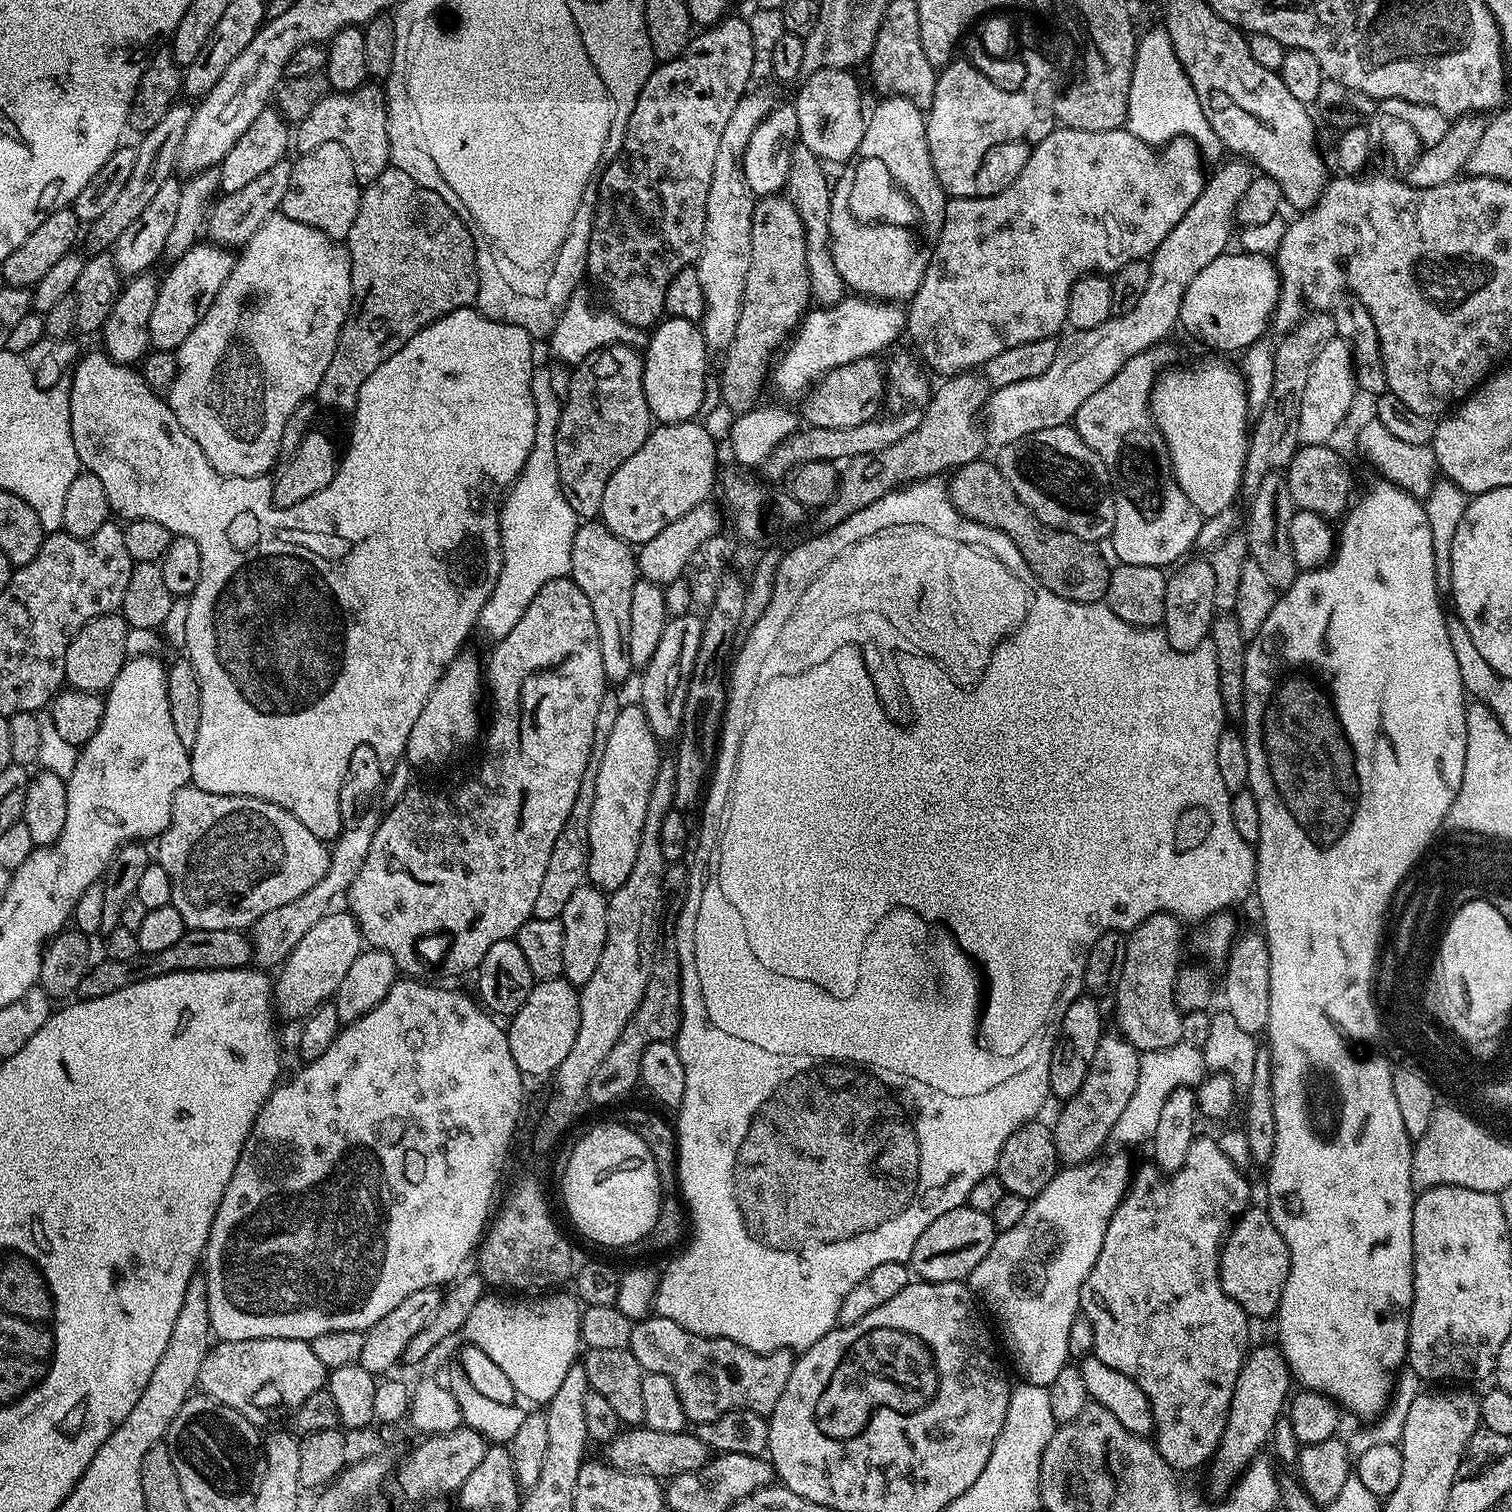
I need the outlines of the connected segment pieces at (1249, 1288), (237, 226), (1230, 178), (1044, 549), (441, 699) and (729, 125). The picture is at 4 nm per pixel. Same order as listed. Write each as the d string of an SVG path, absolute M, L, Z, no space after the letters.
M1249 1206L1244 1215L1233 1223L1224 1237L1220 1253L1220 1281L1222 1288L1234 1302L1244 1308L1249 1318L1260 1320L1275 1317L1282 1302L1282 1290L1286 1290L1286 1278L1290 1278L1290 1250L1286 1238L1278 1234L1278 1226L1263 1207Z
M285 158L274 162L266 174L258 174L254 182L242 186L242 190L223 193L220 201L211 205L206 216L206 236L211 243L223 246L228 250L239 249L250 237L270 218L280 207L282 198L286 194L286 186L290 184L293 161Z
M1225 159L1219 165L1221 168L1207 177L1202 194L1198 194L1198 202L1186 210L1182 222L1162 238L1162 246L1152 253L1150 282L1134 310L1125 316L1113 316L1102 322L1102 326L1094 326L1094 330L1069 331L1069 336L1057 343L1054 363L1047 368L1046 374L1002 386L989 395L982 413L982 427L991 443L993 440L996 446L1003 446L1018 442L1018 438L1026 438L1026 434L1068 424L1082 402L1086 402L1090 394L1102 390L1102 386L1106 386L1106 382L1110 382L1130 358L1171 337L1168 335L1172 327L1175 329L1180 323L1182 298L1190 282L1194 282L1198 270L1210 266L1210 262L1223 256L1229 247L1236 207L1254 179L1254 168L1249 161L1228 159L1232 160Z
M981 458L963 464L951 473L952 481L947 481L948 497L952 504L966 518L987 528L1006 534L1018 546L1018 554L1026 558L1026 566L1042 582L1046 590L1079 604L1098 604L1108 595L1108 583L1112 568L1099 554L1097 545L1083 540L1069 532L1051 528L1041 522L1024 505L1022 498L1014 494L1010 482L1002 475L999 467L988 458Z
M461 654L456 657L456 660L452 663L449 668L444 670L442 678L438 682L438 686L434 690L434 694L430 694L430 698L426 698L426 706L422 706L422 714L418 714L418 722L414 722L414 730L410 730L410 738L408 739L408 750L406 753L407 760L413 764L417 769L424 768L427 764L440 764L443 762L447 756L452 756L455 752L460 752L463 750L467 744L477 743L478 737L482 732L482 720L480 724L480 688L482 692L482 664L475 660L472 656L467 656L467 654Z
M755 88L745 92L738 106L734 106L734 114L730 114L722 130L722 139L718 142L718 154L714 154L714 174L710 174L710 194L706 198L706 226L700 243L700 257L696 259L694 265L704 295L704 315L700 317L698 323L700 333L704 335L704 341L710 350L716 348L724 350L730 342L734 342L734 330L738 328L738 314L742 310L744 279L746 270L750 270L750 230L754 197L750 186L746 186L744 155L746 146L750 142L750 134L754 134L758 122L762 122L762 118L766 118L766 114L770 114L770 110L778 103L777 97L772 97L766 89Z

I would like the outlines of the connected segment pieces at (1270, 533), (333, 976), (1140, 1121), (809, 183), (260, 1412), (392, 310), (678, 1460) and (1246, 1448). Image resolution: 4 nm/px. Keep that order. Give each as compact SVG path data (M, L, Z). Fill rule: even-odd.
M1280 472L1266 474L1266 478L1262 478L1258 490L1251 493L1250 500L1252 500L1252 505L1248 508L1248 516L1246 512L1249 557L1256 560L1258 566L1262 566L1266 578L1270 578L1270 582L1278 590L1289 588L1298 575L1294 550L1290 546L1290 522L1292 515L1298 509L1290 498L1287 475Z
M333 910L323 916L306 934L302 934L302 942L294 946L294 950L279 965L277 976L274 976L274 1008L290 1019L299 1021L308 1016L320 1004L331 1001L336 995L338 986L342 986L342 978L346 978L346 970L350 970L350 962L358 958L362 950L360 923L347 910Z
M1181 1042L1174 1046L1166 1046L1166 1050L1150 1050L1140 1054L1138 1066L1138 1083L1134 1094L1130 1097L1130 1103L1122 1110L1118 1122L1114 1122L1114 1130L1110 1137L1113 1149L1120 1150L1123 1144L1140 1144L1151 1141L1154 1129L1158 1127L1158 1117L1162 1114L1162 1105L1166 1098L1174 1094L1179 1088L1190 1088L1199 1085L1205 1079L1206 1069L1204 1066L1201 1049L1195 1044Z
M797 142L790 154L790 174L786 174L783 195L798 210L798 218L802 220L802 230L806 234L806 270L810 278L812 300L817 305L827 306L843 300L846 285L842 274L838 274L838 266L834 266L832 239L830 238L830 202L833 185L830 176L824 173L825 165L816 157L810 146Z
M258 1338L257 1340L220 1340L213 1343L209 1347L206 1358L202 1362L202 1370L200 1371L200 1378L198 1381L198 1388L205 1396L209 1396L212 1400L217 1400L219 1404L225 1404L230 1406L234 1410L238 1410L242 1415L247 1418L250 1423L257 1426L263 1426L271 1416L284 1416L289 1415L290 1410L295 1410L304 1405L304 1400L310 1398L310 1394L314 1391L314 1384L312 1384L312 1368L314 1369L314 1361L312 1359L312 1346L309 1341L295 1340L294 1338ZM268 1387L272 1387L272 1405L269 1408L259 1408L260 1395L267 1390Z
M389 166L382 174L378 174L378 178L367 181L366 187L360 194L358 218L354 218L354 226L350 226L350 234L346 241L348 257L352 263L352 304L348 307L348 316L340 331L334 358L330 358L330 366L326 366L326 374L322 374L322 382L316 391L315 399L321 405L324 403L328 408L337 408L340 412L351 413L355 409L362 382L366 382L366 378L370 374L374 374L374 370L378 370L378 366L382 366L382 362L386 362L386 358L390 358L390 354L398 354L398 350L402 350L402 346L406 346L406 342L410 342L410 338L414 338L414 334L418 334L418 330L422 330L427 324L433 324L438 318L459 308L471 308L475 305L480 285L480 264L476 259L478 240L473 229L466 223L465 217L451 206L452 204L447 199L440 197L434 190L424 189L409 175L404 174L400 168Z
M632 1426L621 1431L616 1439L606 1445L607 1463L623 1472L641 1472L657 1478L671 1478L678 1474L690 1474L710 1459L710 1450L695 1434L685 1430L678 1434L662 1434L662 1430L650 1430L643 1426Z
M1275 1343L1260 1344L1257 1348L1255 1345L1245 1356L1244 1365L1238 1374L1234 1398L1230 1402L1226 1430L1207 1469L1208 1488L1213 1492L1211 1494L1213 1497L1223 1497L1236 1483L1244 1469L1261 1455L1260 1447L1271 1441L1275 1422L1285 1411L1293 1388L1292 1372Z

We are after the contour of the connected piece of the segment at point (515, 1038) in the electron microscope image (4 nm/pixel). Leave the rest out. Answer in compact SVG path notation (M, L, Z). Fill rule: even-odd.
M542 980L533 983L530 998L522 1002L522 1010L511 1017L507 1025L510 1054L514 1054L514 1062L525 1077L551 1077L558 1066L562 1066L562 1058L570 1054L574 1047L574 1038L578 1038L580 1025L580 993L577 985L569 980Z

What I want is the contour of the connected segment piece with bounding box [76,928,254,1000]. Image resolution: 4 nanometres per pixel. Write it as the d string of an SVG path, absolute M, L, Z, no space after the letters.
M193 928L185 931L174 946L166 950L158 950L151 954L139 954L129 961L116 961L109 958L93 963L88 969L86 978L78 986L76 996L89 1000L102 998L106 994L114 994L114 990L122 990L134 982L142 982L150 978L158 978L175 972L193 972L194 970L230 970L231 968L247 968L253 963L251 939L239 928L226 930L202 930Z

